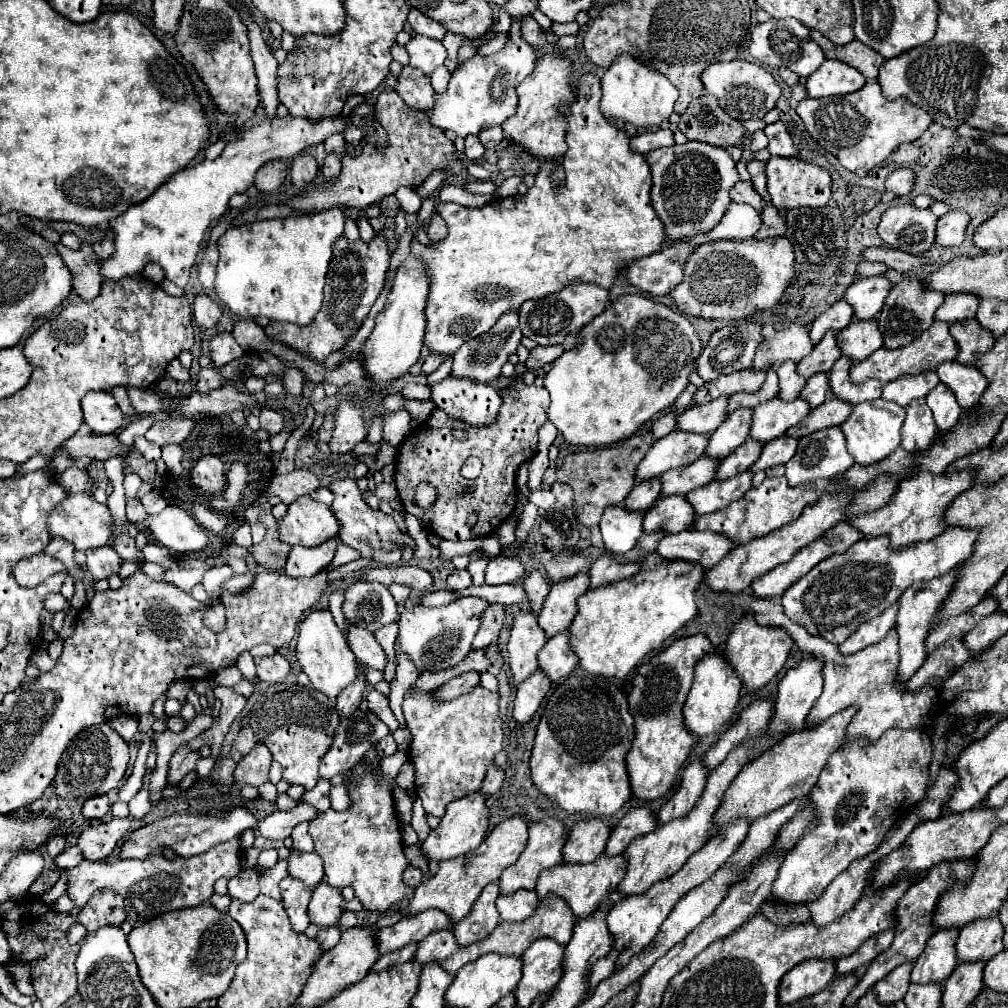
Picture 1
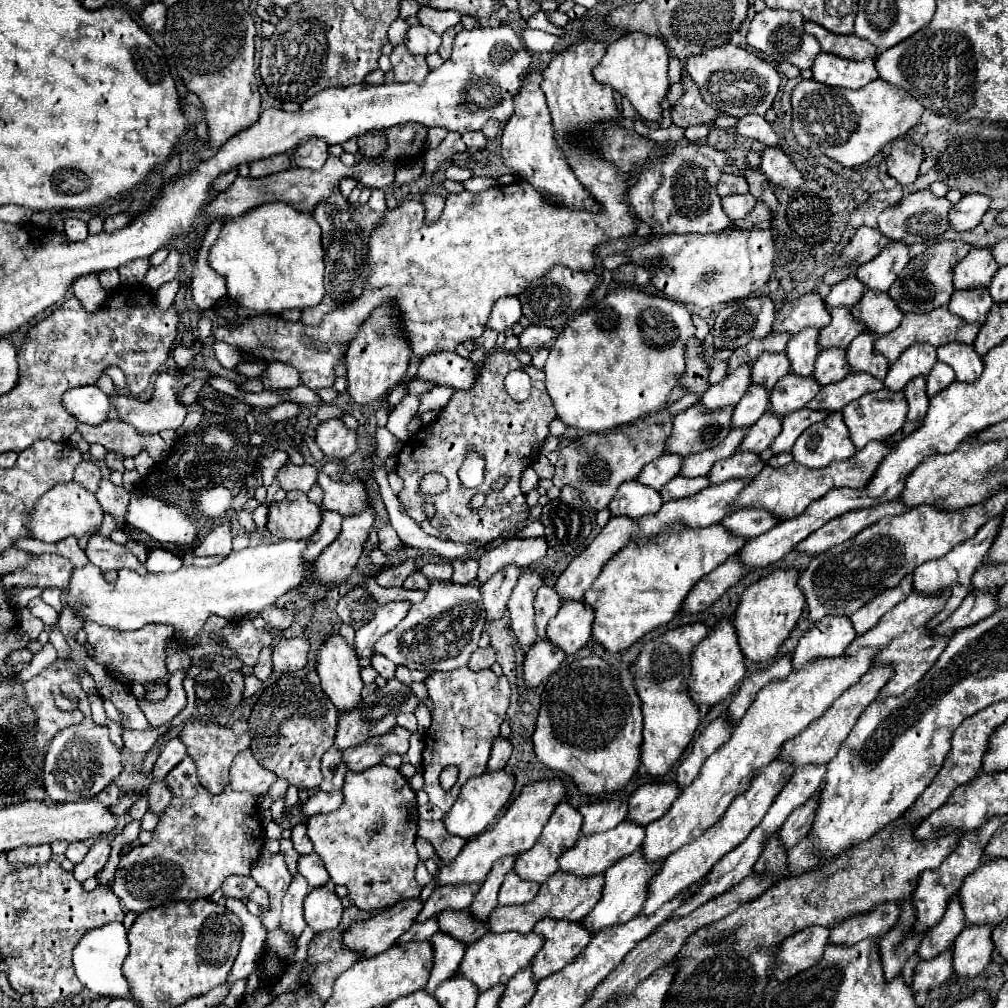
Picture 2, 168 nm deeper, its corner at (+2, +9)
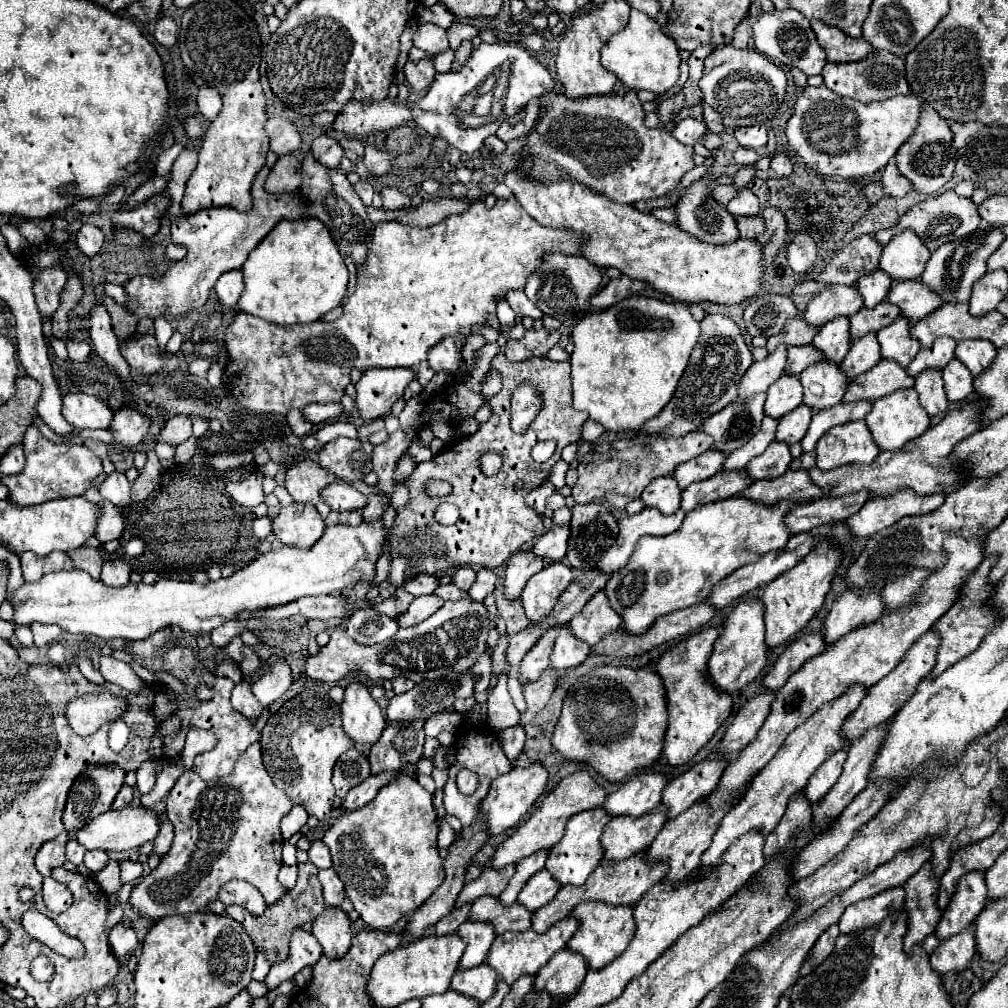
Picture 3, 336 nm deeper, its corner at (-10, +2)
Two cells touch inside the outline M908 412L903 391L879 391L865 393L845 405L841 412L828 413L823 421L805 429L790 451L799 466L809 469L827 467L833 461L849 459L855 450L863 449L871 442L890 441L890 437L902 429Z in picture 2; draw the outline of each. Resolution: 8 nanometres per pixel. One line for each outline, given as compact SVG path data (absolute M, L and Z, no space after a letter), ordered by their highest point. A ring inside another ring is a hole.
M881 388L879 391L865 393L843 407L841 414L848 435L856 450L863 449L871 442L890 441L890 437L902 429L908 412L908 403L903 391L888 391Z
M832 412L828 413L823 421L814 423L799 435L790 451L790 455L792 455L794 461L799 463L799 466L808 467L809 469L819 469L827 467L833 461L849 459L849 457L854 455L855 450L856 447L851 442L841 412Z

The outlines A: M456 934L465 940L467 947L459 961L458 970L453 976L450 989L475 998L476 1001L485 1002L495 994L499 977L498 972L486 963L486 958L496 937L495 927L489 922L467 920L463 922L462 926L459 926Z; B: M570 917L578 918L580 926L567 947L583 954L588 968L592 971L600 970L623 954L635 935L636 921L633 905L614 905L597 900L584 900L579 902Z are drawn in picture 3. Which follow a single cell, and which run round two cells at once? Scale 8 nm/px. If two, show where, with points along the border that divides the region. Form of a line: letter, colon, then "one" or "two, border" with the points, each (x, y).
A: two, border (485, 963), (479, 963), (467, 969), (458, 969)
B: one

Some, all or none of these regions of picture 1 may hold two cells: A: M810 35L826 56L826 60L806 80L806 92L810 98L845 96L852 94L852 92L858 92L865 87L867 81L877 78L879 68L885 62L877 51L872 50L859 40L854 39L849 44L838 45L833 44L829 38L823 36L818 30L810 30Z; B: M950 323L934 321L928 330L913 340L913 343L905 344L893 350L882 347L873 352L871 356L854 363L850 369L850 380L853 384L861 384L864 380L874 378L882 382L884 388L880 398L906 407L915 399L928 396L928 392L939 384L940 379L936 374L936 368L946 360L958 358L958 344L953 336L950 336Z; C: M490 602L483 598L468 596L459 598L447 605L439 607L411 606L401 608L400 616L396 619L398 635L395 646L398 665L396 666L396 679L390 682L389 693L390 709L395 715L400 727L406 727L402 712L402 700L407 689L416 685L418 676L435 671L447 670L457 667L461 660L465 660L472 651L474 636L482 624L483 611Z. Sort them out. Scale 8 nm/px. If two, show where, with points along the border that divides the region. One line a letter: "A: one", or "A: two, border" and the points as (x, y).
A: two, border (826, 59), (834, 58), (844, 61), (857, 69), (868, 80)
B: two, border (935, 371), (926, 370), (916, 374), (904, 374), (884, 385)
C: two, border (398, 644), (399, 649), (420, 674)

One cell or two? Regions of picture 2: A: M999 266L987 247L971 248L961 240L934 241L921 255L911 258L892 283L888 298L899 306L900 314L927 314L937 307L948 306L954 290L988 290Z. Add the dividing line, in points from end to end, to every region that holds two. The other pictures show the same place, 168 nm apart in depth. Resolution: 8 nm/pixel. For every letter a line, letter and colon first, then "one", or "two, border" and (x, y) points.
A: two, border (972, 248), (952, 269), (951, 285), (954, 289)

